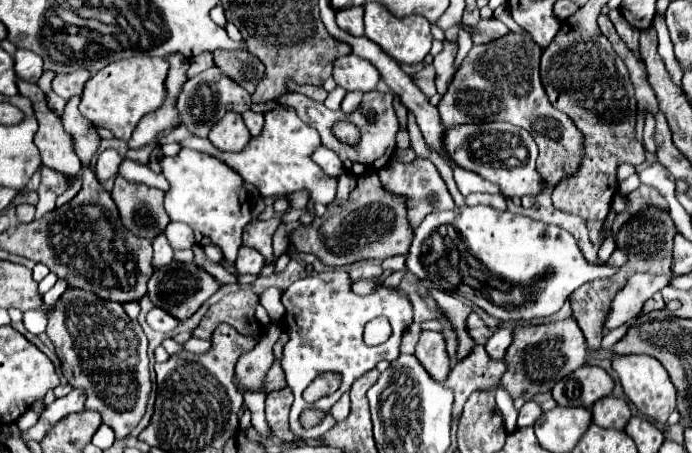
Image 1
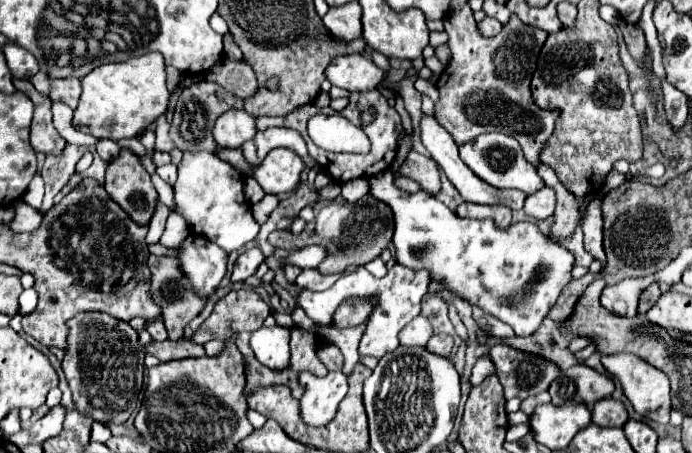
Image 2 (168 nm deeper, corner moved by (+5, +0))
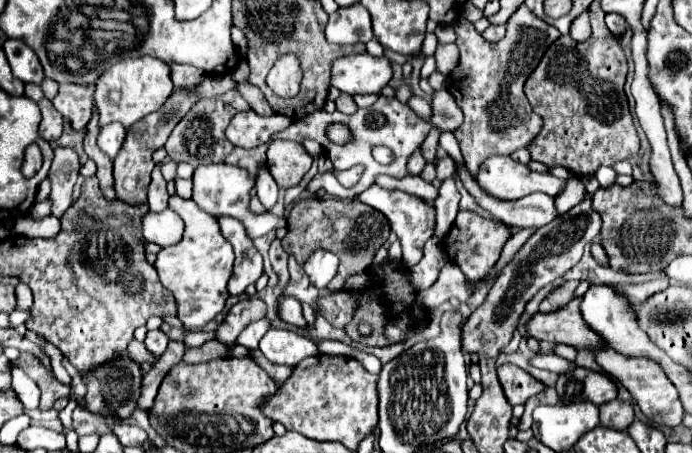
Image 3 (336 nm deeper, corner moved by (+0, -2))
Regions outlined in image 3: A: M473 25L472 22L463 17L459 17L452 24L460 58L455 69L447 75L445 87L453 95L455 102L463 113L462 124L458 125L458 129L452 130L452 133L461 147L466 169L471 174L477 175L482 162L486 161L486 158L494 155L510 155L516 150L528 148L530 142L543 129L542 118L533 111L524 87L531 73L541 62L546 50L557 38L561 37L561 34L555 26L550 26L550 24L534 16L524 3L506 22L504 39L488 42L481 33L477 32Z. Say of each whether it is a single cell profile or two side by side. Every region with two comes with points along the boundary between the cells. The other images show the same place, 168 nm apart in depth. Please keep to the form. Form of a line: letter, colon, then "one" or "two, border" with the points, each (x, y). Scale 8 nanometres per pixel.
A: one

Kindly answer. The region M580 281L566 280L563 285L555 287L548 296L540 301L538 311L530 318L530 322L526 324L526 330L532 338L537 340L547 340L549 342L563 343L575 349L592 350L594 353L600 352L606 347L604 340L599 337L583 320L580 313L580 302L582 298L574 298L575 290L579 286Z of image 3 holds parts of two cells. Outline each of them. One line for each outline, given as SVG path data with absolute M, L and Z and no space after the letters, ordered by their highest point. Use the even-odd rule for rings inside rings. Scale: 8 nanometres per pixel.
M573 279L566 280L563 285L555 287L555 290L552 290L544 300L540 301L538 312L549 314L560 310L562 306L566 306L568 302L574 299L575 290L577 290L579 283L580 281Z
M574 298L566 306L556 312L541 314L536 312L526 324L526 330L532 338L549 342L563 343L575 349L600 352L606 347L604 340L599 337L583 320L580 313L582 298Z

